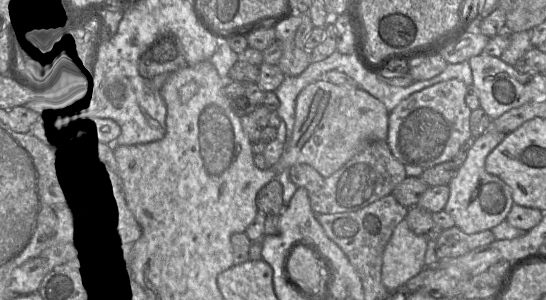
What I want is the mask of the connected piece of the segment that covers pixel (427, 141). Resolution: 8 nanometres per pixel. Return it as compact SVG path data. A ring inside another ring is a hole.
M449 79L403 99L389 113L386 141L393 156L403 165L424 169L452 160L460 147L472 137L472 110L465 102L466 90L467 85L463 81Z

